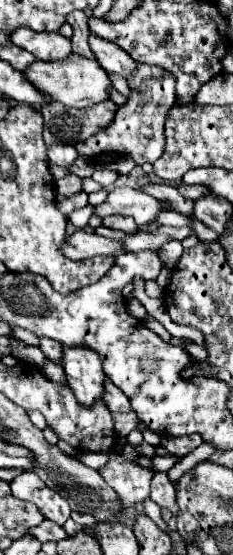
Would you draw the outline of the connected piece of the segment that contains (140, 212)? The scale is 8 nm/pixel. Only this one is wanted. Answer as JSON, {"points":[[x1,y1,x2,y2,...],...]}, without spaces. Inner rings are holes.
{"points":[[116,187,110,189,108,199,94,209,94,215,108,217,108,215,130,215,136,223,144,225,160,213,162,201,156,201,148,193,130,187]]}

